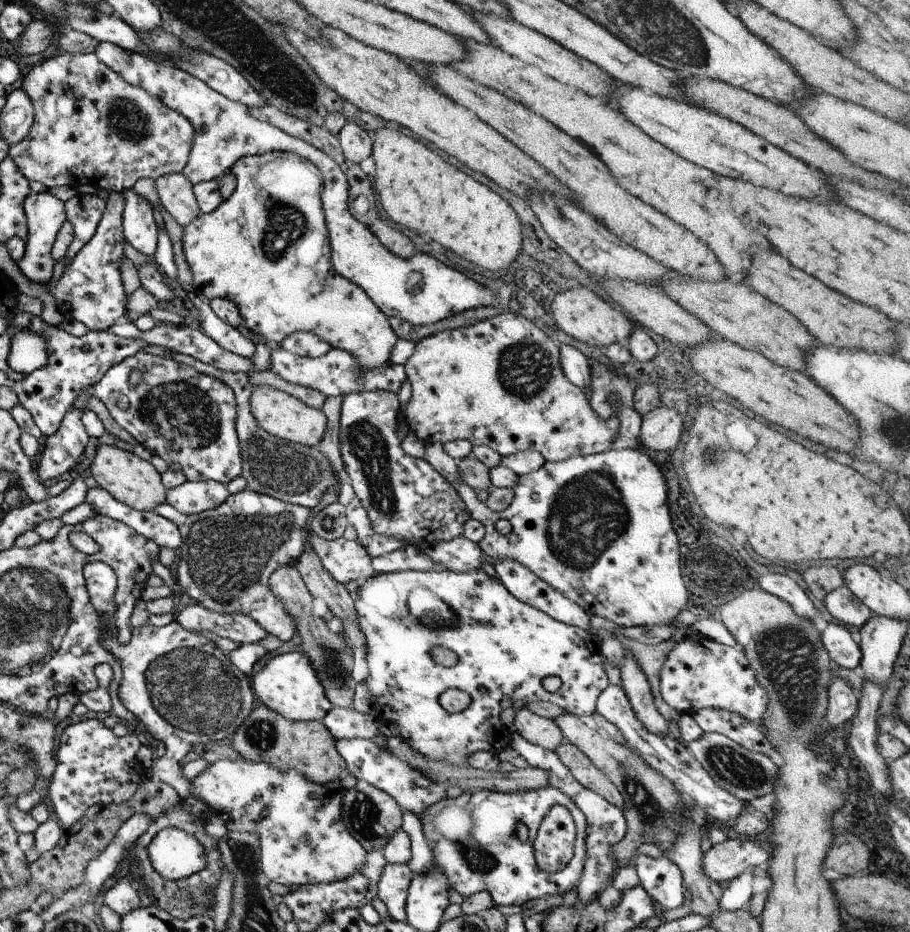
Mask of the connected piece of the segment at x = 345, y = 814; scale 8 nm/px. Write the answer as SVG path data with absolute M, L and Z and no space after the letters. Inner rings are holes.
M363 780L355 781L342 796L341 820L347 832L367 851L381 851L394 832L401 830L402 809L386 792Z

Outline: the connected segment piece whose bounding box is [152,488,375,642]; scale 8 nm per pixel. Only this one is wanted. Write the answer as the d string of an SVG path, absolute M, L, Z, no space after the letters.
M251 489L228 494L215 508L194 515L178 513L165 502L152 511L173 522L180 532L179 561L172 569L178 590L186 592L191 600L206 609L250 616L266 634L273 634L281 642L291 640L296 634L295 621L270 591L268 578L276 568L295 564L306 542L324 569L343 586L349 580L362 584L375 574L368 554L357 540L343 536L323 540L306 527L310 508L292 505Z

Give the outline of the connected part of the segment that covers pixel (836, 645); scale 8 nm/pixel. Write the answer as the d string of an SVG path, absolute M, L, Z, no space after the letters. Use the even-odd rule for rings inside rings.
M827 623L820 633L820 639L833 665L852 669L860 664L860 646L851 639L851 634L843 626Z

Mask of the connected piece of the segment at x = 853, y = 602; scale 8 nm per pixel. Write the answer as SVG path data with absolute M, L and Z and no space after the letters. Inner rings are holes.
M844 584L829 591L822 601L827 612L845 626L859 628L871 616L870 610Z

